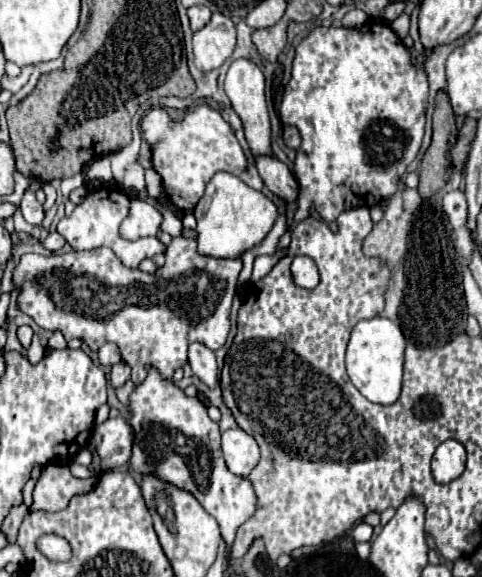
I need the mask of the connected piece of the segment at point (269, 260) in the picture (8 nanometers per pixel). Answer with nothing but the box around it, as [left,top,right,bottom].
[250,248,288,282]

